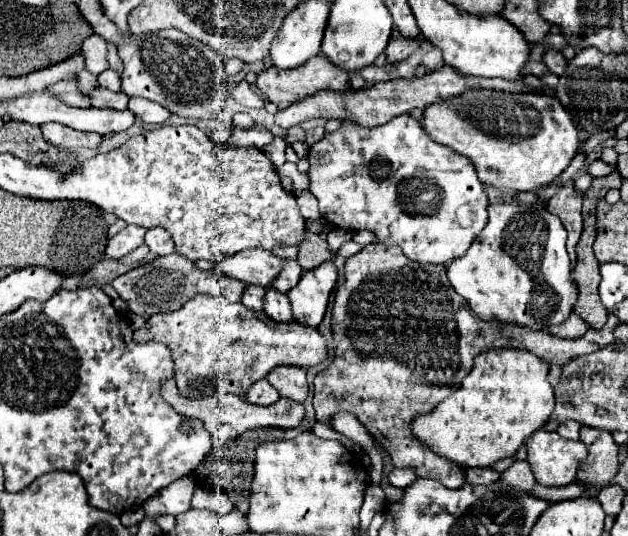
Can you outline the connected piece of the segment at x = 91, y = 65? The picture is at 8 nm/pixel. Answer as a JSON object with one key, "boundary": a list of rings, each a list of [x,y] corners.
{"boundary":[[[98,34],[88,36],[88,38],[84,40],[84,44],[82,44],[82,52],[86,54],[88,70],[90,70],[92,74],[100,74],[102,70],[108,68],[109,63],[108,58],[106,58],[108,50],[106,50],[106,46],[104,46],[104,38],[102,38],[102,36],[98,36]]]}

